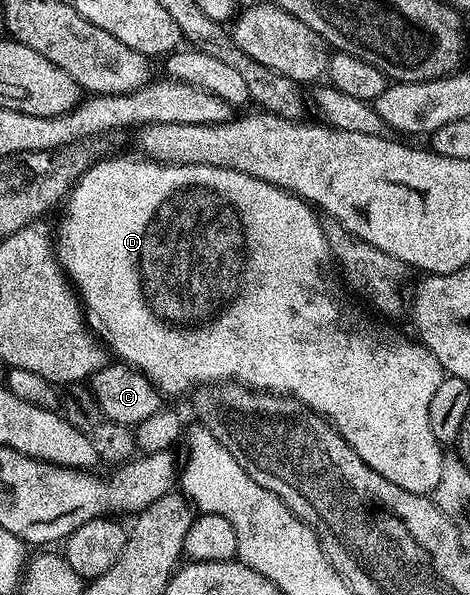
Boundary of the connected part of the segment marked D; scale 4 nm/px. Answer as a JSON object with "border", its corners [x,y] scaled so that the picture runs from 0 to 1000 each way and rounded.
{"border":[[[315,266],[298,267],[209,267],[191,279],[155,311],[136,345],[138,366],[130,373],[130,392],[117,397],[117,422],[130,449],[138,452],[181,519],[189,550],[221,573],[230,590],[238,597],[243,592],[251,607],[306,629],[353,667],[377,666],[402,650],[409,654],[443,642],[502,640],[572,662],[609,659],[626,666],[626,674],[651,679],[681,699],[698,703],[721,731],[743,745],[747,756],[755,756],[755,763],[764,763],[764,770],[772,770],[772,776],[781,776],[798,797],[815,797],[823,810],[840,810],[840,817],[857,817],[857,824],[874,824],[894,834],[919,829],[919,820],[940,812],[943,748],[930,741],[926,729],[917,729],[913,684],[917,669],[926,669],[926,655],[934,655],[951,627],[938,617],[934,602],[926,602],[926,595],[917,595],[902,578],[885,570],[868,571],[857,560],[819,545],[783,538],[740,504],[745,499],[732,489],[726,492],[709,486],[691,459],[691,435],[702,435],[704,413],[691,407],[691,390],[681,373],[666,365],[668,351],[640,331],[609,323],[604,316],[587,316],[583,309],[509,286],[447,276],[338,276]]]}

